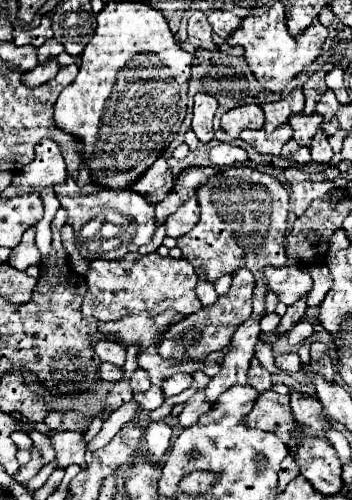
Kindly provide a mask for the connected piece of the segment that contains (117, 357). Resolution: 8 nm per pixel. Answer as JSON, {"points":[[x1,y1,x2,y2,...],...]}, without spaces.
{"points":[[96,341,92,343,92,351,102,359,102,361,108,361,116,367,122,367,124,361,126,361,126,351,118,345,118,343,112,343,112,341]]}

